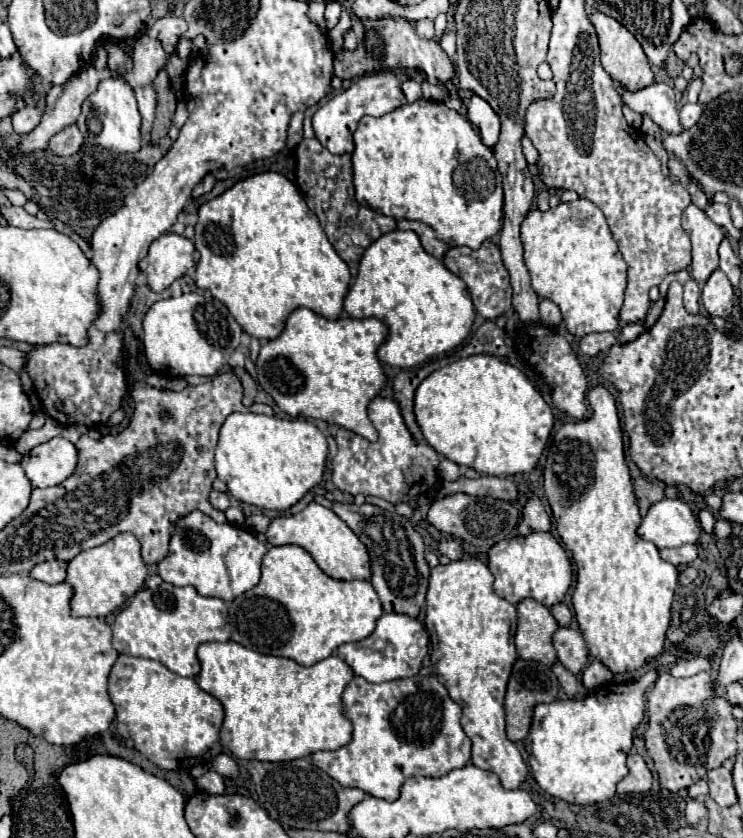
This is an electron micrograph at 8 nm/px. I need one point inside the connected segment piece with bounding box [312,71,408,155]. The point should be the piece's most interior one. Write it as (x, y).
(378, 93)

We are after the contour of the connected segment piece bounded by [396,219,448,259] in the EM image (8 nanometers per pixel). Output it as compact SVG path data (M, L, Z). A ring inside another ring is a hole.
M400 219L396 225L398 225L398 229L402 229L402 231L414 231L414 233L420 237L422 247L426 249L426 253L430 253L430 255L434 255L434 257L442 259L442 257L444 257L444 253L448 251L448 245L446 245L444 241L440 241L440 239L436 237L434 229L432 229L432 227L428 227L428 225L424 225L422 221L408 221L408 219Z

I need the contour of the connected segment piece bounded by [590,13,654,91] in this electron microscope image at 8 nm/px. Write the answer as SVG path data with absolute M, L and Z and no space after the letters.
M592 13L590 21L596 27L598 39L600 39L600 49L602 49L602 67L604 71L618 83L624 85L624 89L644 89L648 85L654 83L654 73L652 67L648 63L648 57L644 57L642 45L636 41L636 37L624 27L620 25L616 19L604 15L604 13Z

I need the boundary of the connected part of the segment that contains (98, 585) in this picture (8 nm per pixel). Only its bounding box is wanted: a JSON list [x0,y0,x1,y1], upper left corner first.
[66,533,148,617]

